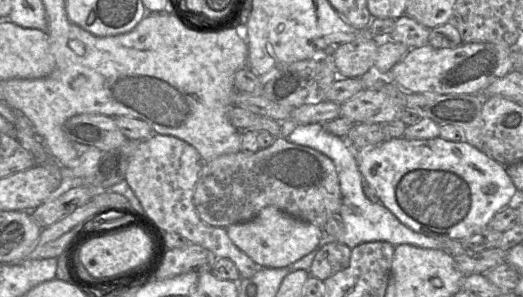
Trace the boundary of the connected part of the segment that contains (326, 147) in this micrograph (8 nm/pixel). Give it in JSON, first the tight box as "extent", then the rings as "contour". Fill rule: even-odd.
{"extent":[286,123,443,273],"contour":[[[312,123],[297,125],[287,139],[294,144],[311,147],[328,156],[333,161],[338,174],[342,196],[339,213],[343,220],[343,230],[340,236],[332,236],[324,233],[319,244],[312,252],[286,267],[289,273],[294,270],[309,271],[318,250],[330,242],[343,243],[350,249],[361,243],[374,241],[388,242],[395,247],[400,244],[409,244],[420,248],[443,249],[441,242],[431,238],[429,235],[413,231],[401,223],[399,219],[380,202],[374,203],[365,196],[362,188],[363,177],[358,167],[355,151],[343,137],[335,136],[325,131],[322,123]]]}

